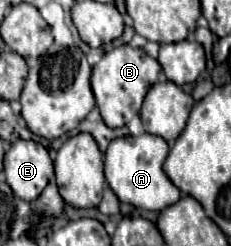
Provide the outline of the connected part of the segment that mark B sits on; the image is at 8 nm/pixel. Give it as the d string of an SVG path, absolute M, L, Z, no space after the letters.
M121 45L103 55L103 59L93 67L91 75L91 89L97 99L97 109L101 111L101 117L107 127L117 129L127 125L135 115L139 115L141 103L147 95L147 91L157 83L161 65L147 57L141 49L135 49L131 45Z

